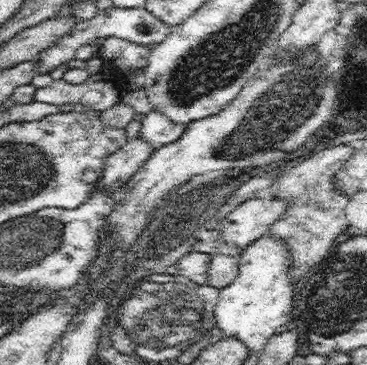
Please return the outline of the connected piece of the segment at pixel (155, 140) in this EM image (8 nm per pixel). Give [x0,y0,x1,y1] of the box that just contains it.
[139,110,186,150]

